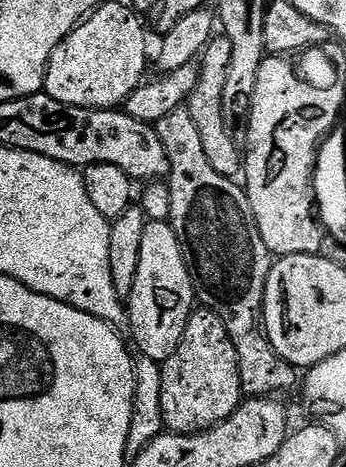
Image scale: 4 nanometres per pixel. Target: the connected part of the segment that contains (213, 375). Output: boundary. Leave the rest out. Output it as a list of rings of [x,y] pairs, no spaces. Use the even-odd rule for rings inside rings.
[[[210,309],[192,310],[181,337],[181,345],[174,357],[162,368],[163,392],[159,404],[163,410],[163,422],[168,432],[177,435],[197,435],[224,423],[239,408],[243,395],[241,377],[235,379],[235,367],[239,364],[237,349],[223,324],[223,318]]]

